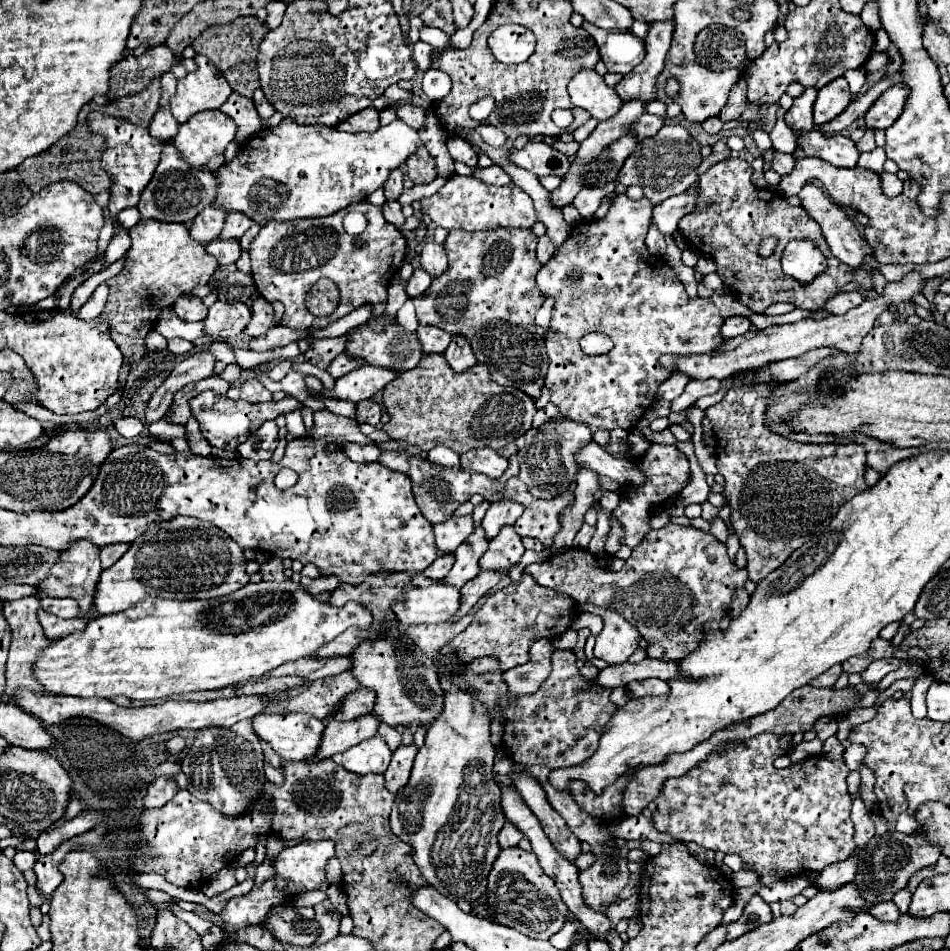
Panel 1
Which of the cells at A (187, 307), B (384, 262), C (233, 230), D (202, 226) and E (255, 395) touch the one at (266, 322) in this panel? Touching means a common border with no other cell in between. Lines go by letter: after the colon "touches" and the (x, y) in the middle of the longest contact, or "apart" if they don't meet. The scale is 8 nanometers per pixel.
A: apart
B: touches (264, 298)
C: apart
D: apart
E: apart

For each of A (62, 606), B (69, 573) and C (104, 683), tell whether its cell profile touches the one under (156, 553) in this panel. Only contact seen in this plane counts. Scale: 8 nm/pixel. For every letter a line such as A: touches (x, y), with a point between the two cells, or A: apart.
A: apart
B: touches (95, 592)
C: touches (175, 599)

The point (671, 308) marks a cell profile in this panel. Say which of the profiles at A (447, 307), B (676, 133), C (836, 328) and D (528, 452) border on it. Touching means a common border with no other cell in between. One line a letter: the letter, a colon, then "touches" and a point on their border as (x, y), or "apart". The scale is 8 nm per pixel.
A: touches (547, 362)
B: touches (649, 200)
C: touches (684, 355)
D: touches (577, 420)

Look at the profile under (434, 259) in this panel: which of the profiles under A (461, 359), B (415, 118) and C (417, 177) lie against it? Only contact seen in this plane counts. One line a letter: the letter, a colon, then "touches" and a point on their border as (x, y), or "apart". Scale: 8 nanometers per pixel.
A: apart
B: apart
C: apart

